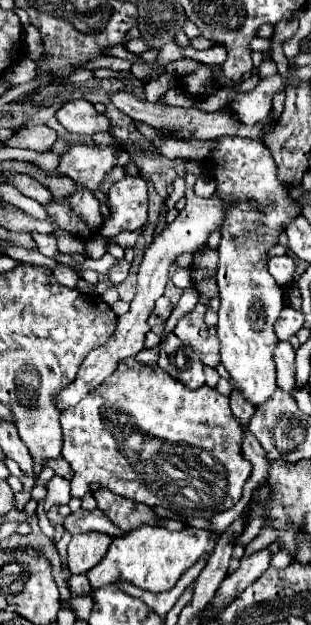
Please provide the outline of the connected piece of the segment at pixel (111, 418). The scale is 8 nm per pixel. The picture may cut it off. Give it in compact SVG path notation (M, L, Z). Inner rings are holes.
M134 358L122 360L118 364L116 372L105 382L102 382L98 388L94 388L78 406L64 410L60 414L60 426L62 426L62 442L64 442L62 444L62 458L66 458L66 462L74 470L74 478L70 480L70 496L72 498L82 498L88 492L88 484L98 482L102 488L108 488L110 492L124 496L124 498L130 498L134 502L148 504L150 508L162 506L170 512L178 512L178 514L184 514L184 516L200 516L200 518L210 520L214 514L232 508L240 500L244 482L252 472L252 464L242 456L242 428L240 428L238 420L232 416L232 410L230 410L226 396L222 396L218 390L212 390L208 386L202 386L198 390L188 390L178 380L170 378L162 368L138 364Z

